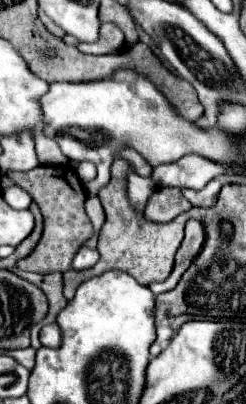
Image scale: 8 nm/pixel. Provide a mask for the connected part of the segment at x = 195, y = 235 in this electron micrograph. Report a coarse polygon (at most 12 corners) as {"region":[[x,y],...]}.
{"region":[[197,220],[185,226],[185,238],[175,254],[167,280],[149,284],[153,294],[175,288],[199,254],[205,234]]}

